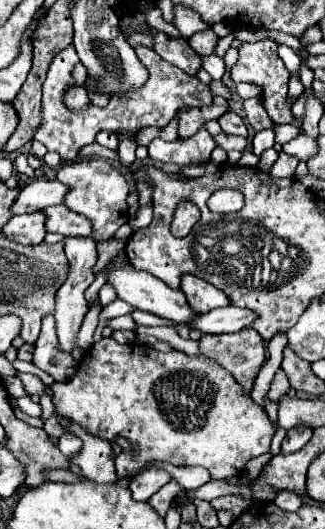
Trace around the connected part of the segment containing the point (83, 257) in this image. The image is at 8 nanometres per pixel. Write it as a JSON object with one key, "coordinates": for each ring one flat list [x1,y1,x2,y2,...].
{"coordinates":[[66,237,64,239,64,251,66,251,66,257,70,261,70,275,68,275,66,283,56,293,56,311,54,311,54,317,56,317,56,329,58,329,60,349,64,353,72,355,72,351,76,349,76,335,80,331,84,315,88,313,88,301,84,297,84,291,94,281,92,267,96,263,96,241,92,237]]}

